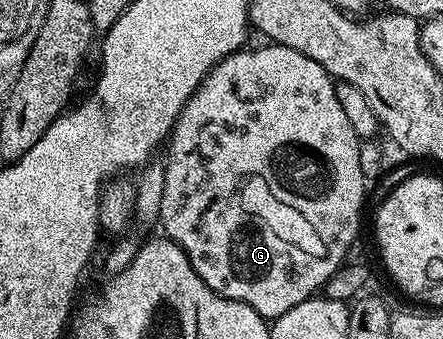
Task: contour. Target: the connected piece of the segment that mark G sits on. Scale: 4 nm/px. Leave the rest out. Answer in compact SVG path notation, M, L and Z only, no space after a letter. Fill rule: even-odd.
M262 44L259 50L243 48L227 56L211 68L196 92L184 104L180 116L170 132L168 147L170 151L164 156L166 175L164 176L163 198L157 221L163 226L165 237L179 246L190 257L192 268L217 294L224 298L235 298L238 302L247 302L261 317L267 320L279 318L284 312L296 308L304 300L315 297L325 287L327 280L333 276L339 266L347 261L346 253L358 234L358 225L362 222L362 201L366 198L368 181L360 168L360 150L362 142L352 132L344 108L336 96L336 82L330 73L316 60L296 52L296 48L277 44Z

